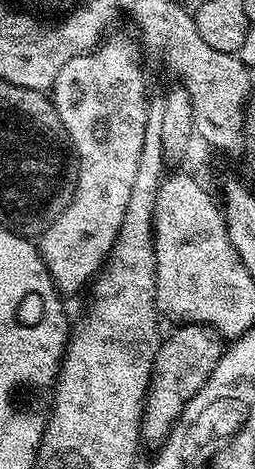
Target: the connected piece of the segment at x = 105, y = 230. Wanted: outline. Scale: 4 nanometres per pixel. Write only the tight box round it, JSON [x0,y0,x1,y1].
[39,35,150,296]

